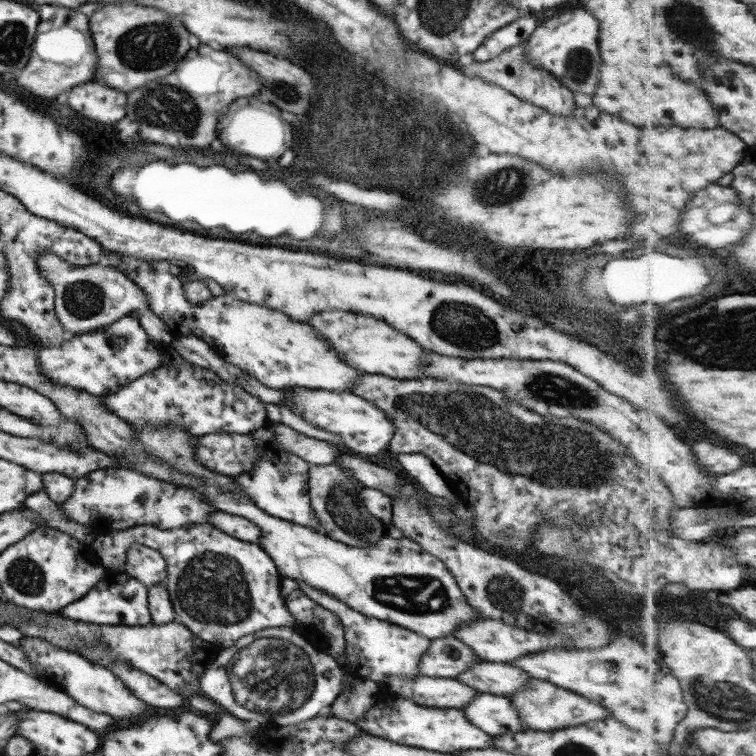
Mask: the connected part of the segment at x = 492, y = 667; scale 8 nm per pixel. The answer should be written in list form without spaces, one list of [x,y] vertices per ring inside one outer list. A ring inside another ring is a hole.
[[[489,661],[474,662],[454,678],[474,688],[476,692],[504,697],[520,691],[529,681],[533,680],[526,672],[509,663]]]

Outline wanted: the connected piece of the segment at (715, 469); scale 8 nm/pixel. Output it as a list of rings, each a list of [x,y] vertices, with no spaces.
[[[699,442],[693,446],[693,450],[697,452],[697,460],[703,465],[704,471],[709,474],[727,474],[727,472],[733,472],[741,466],[745,466],[745,460],[725,448],[725,446],[717,446],[717,444],[711,444],[711,442]]]

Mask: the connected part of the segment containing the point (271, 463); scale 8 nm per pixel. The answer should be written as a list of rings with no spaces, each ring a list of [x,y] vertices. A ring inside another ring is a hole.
[[[259,427],[250,432],[256,444],[256,459],[252,469],[240,475],[232,477],[234,483],[240,488],[248,499],[259,510],[269,516],[293,521],[293,524],[309,527],[323,535],[320,524],[314,517],[308,497],[308,463],[302,458],[295,456],[286,448],[283,448],[274,438],[267,427]]]

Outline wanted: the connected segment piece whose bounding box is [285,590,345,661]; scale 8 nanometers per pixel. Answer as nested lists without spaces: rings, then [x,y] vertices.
[[[295,590],[285,598],[286,608],[295,619],[293,630],[315,649],[331,658],[343,659],[345,642],[340,621],[333,615]]]

